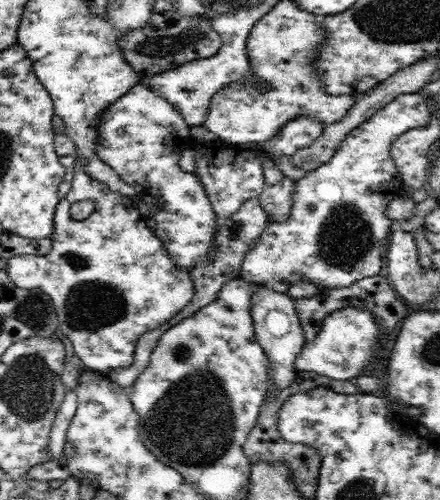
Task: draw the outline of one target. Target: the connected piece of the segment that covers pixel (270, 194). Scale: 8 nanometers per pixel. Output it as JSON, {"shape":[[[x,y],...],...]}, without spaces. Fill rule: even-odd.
{"shape":[[[284,176],[275,185],[266,184],[260,192],[258,200],[264,213],[267,214],[269,223],[280,223],[288,219],[288,213],[292,211],[292,191],[294,180]]]}

